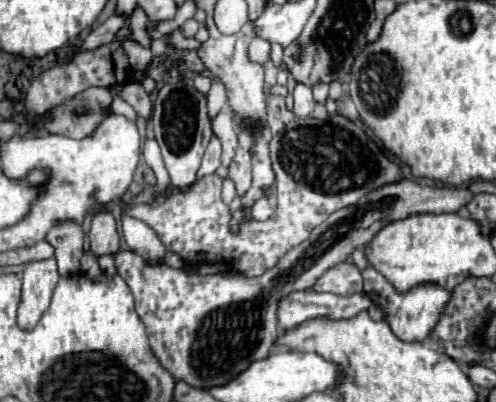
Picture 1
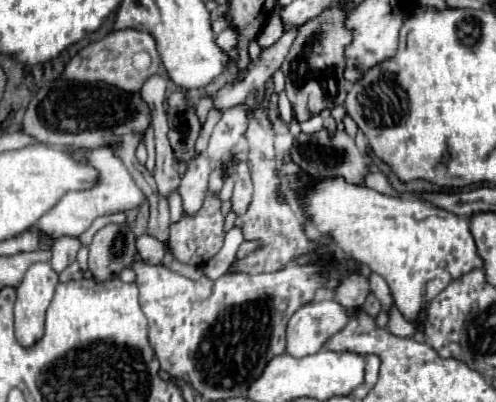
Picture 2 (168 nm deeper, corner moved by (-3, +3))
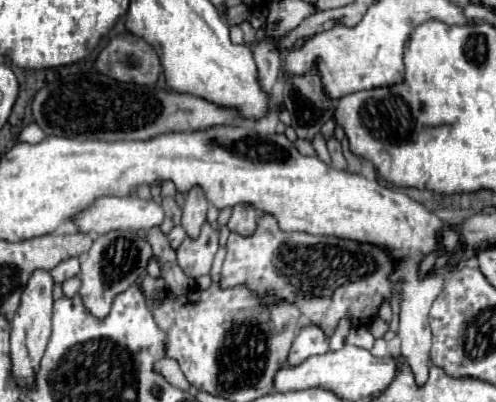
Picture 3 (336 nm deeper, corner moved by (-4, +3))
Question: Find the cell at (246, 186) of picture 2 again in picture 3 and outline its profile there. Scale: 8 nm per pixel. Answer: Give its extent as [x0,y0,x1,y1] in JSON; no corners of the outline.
[227,205,257,237]

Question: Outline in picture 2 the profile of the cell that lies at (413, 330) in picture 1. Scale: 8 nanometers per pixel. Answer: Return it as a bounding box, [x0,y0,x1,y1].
[388,305,426,337]

